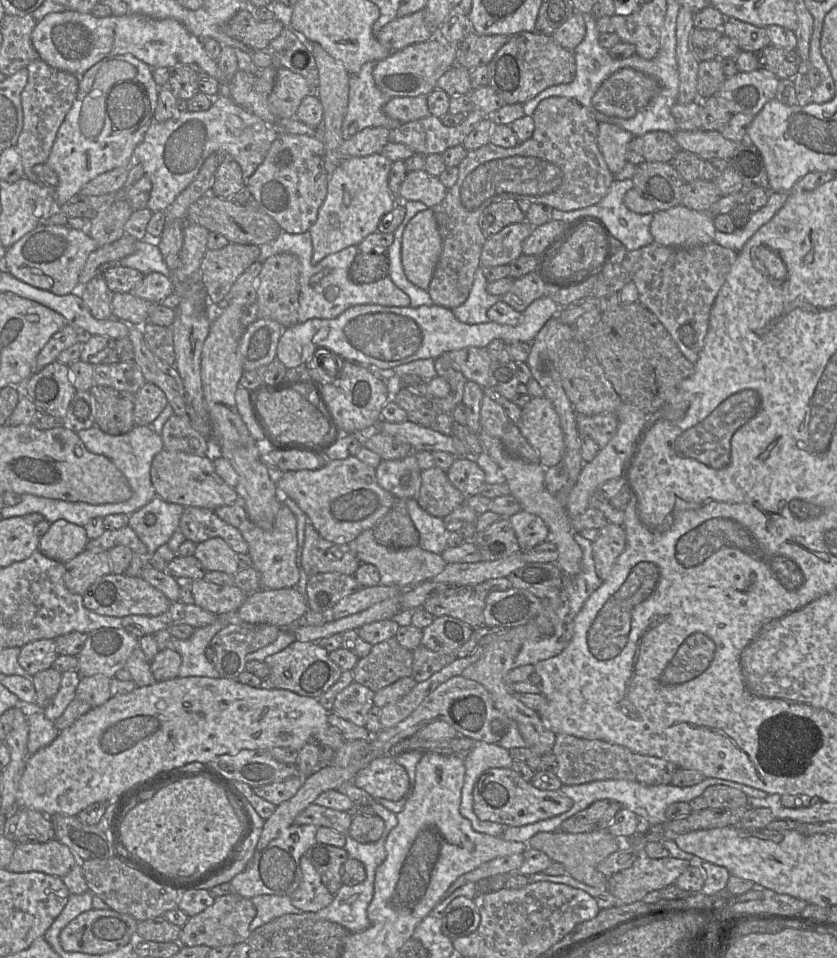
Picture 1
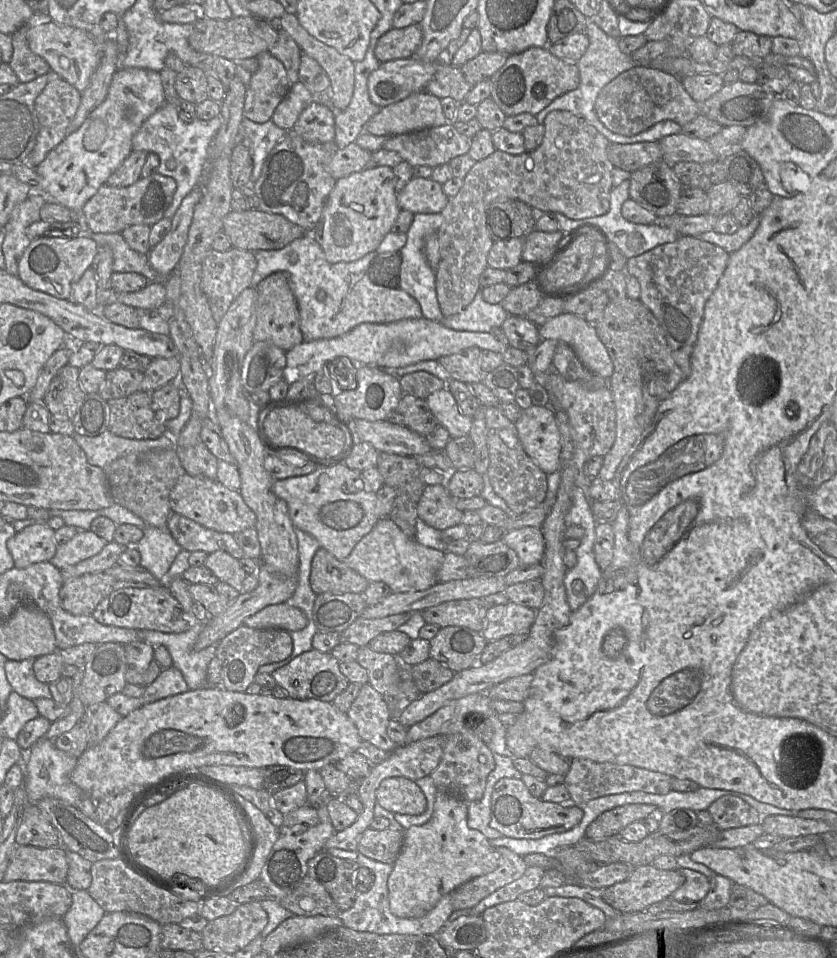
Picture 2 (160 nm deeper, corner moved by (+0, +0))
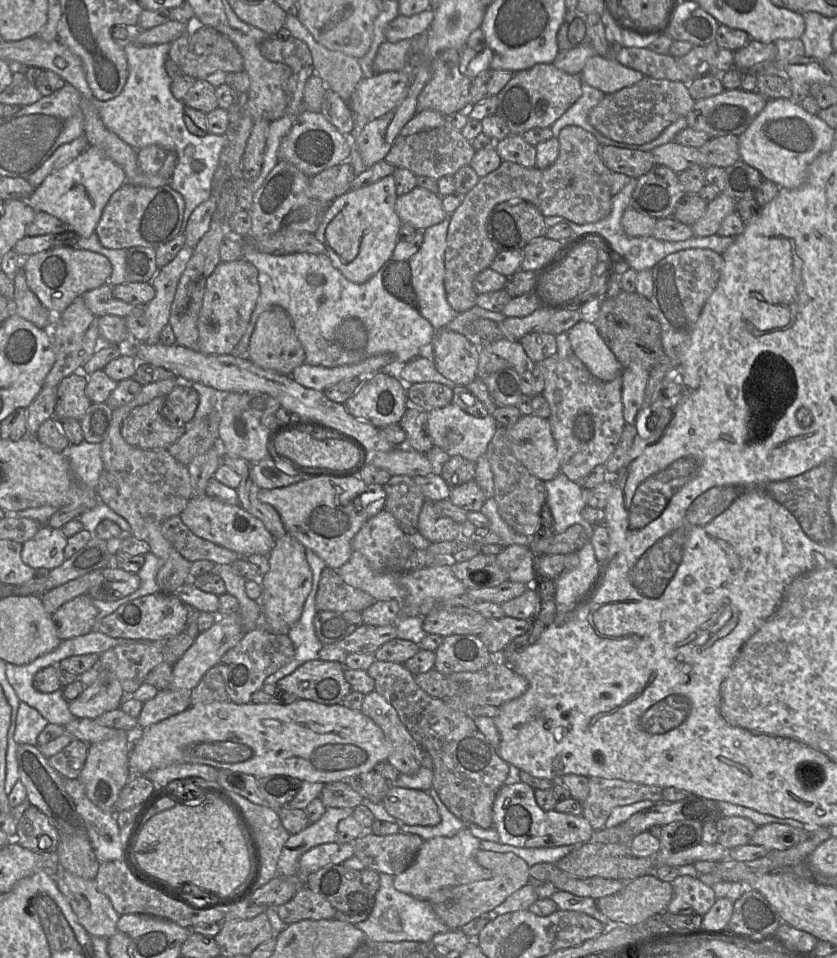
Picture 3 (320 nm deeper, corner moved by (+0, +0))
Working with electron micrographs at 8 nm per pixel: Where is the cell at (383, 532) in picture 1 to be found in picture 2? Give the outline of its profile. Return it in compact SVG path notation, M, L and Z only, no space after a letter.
M379 452L376 467L382 475L384 484L392 487L396 493L389 518L408 538L415 539L418 504L426 486L421 478L421 465L413 456Z

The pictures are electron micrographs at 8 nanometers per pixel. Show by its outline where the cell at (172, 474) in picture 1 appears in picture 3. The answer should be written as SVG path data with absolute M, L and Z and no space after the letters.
M206 494L192 497L179 516L196 536L235 552L240 558L253 554L268 556L275 545L275 539L259 519L240 505L227 504Z

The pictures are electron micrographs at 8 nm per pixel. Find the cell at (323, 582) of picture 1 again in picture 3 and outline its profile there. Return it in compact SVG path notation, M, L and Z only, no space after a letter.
M318 611L314 617L314 629L323 645L337 644L363 625L358 611Z

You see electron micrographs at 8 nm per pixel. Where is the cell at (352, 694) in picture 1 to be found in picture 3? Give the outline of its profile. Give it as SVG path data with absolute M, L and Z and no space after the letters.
M375 690L366 694L360 711L371 718L392 744L387 761L400 773L415 774L421 767L414 756L414 739L395 708Z

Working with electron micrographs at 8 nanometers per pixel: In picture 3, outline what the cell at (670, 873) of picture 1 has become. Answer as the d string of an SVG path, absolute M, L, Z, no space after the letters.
M649 873L626 882L618 892L595 900L599 911L610 920L643 925L652 915L665 912L672 897L672 884Z

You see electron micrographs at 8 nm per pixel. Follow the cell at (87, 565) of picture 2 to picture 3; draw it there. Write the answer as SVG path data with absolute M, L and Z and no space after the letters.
M97 569L74 580L55 587L42 595L42 603L50 615L53 615L64 603L86 594L99 579L103 569Z

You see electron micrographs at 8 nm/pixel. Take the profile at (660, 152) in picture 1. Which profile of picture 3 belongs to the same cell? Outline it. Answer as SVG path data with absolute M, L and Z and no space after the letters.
M600 145L599 154L611 172L622 173L638 179L656 164L651 151L622 149L610 145Z

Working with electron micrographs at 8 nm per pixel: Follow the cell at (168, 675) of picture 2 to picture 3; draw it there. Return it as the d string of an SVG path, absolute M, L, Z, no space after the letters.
M186 689L160 690L156 696L143 703L138 717L138 730L143 730L187 710L190 705L191 691Z

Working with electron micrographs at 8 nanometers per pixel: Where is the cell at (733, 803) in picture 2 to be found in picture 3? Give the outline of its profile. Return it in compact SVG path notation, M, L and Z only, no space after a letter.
M724 816L717 823L718 843L731 850L751 842L757 825L748 818Z

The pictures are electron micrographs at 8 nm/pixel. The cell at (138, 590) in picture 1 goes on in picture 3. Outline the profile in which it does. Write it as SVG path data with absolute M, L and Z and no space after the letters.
M158 592L136 598L119 606L113 613L103 618L100 631L113 638L165 642L182 632L188 616L189 607L176 594Z

